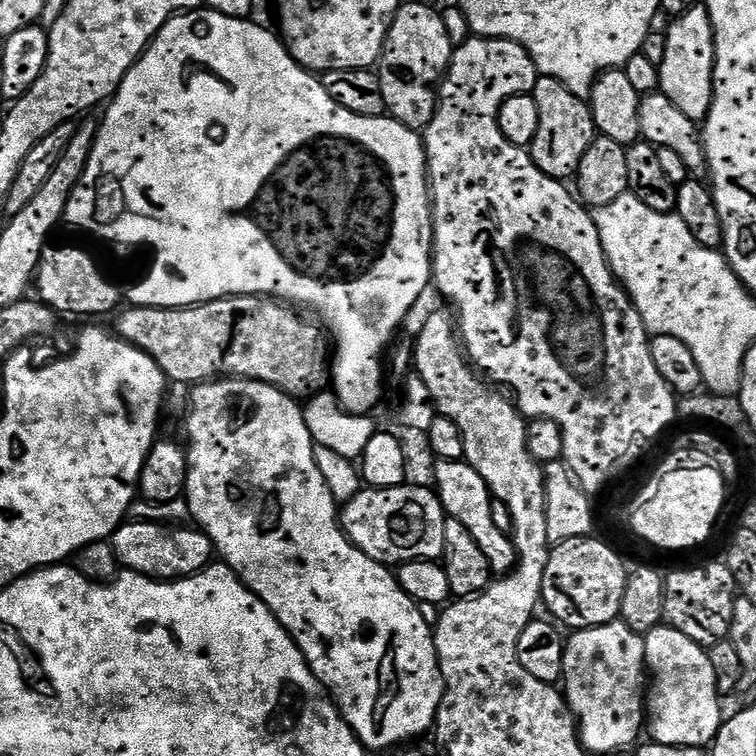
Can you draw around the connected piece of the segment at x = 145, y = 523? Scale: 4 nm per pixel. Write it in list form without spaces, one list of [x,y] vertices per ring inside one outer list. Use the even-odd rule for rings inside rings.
[[[148,520],[125,522],[112,533],[111,546],[117,561],[127,571],[137,572],[152,580],[184,580],[204,571],[214,560],[212,539],[199,527],[169,526],[164,522],[151,524]]]

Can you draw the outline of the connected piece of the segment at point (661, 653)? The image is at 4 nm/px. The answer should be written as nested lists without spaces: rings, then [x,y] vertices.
[[[667,626],[656,628],[644,636],[644,649],[646,650],[646,658],[644,663],[647,671],[650,673],[650,691],[646,696],[646,728],[650,733],[651,739],[657,744],[665,744],[666,746],[694,746],[695,748],[704,748],[711,745],[716,737],[718,719],[716,720],[716,700],[718,701],[718,693],[716,690],[716,679],[714,678],[714,666],[710,666],[710,658],[707,651],[701,645],[694,643],[690,638],[686,638],[686,634],[682,634],[678,630]]]

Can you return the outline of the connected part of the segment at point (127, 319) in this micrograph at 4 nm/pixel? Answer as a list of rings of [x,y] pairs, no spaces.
[[[223,296],[221,300],[207,300],[189,308],[126,308],[115,317],[117,337],[154,358],[169,381],[195,386],[217,378],[261,380],[293,398],[307,397],[329,387],[329,333],[315,319],[299,316],[293,305],[275,296]]]

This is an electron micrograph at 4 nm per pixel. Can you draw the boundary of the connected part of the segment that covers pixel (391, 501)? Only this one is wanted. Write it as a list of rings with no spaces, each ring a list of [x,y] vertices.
[[[405,482],[393,488],[361,487],[354,498],[350,498],[342,508],[342,527],[349,540],[379,564],[399,566],[411,560],[439,561],[444,554],[446,542],[446,513],[440,504],[440,497],[431,487],[419,488],[413,482]]]

